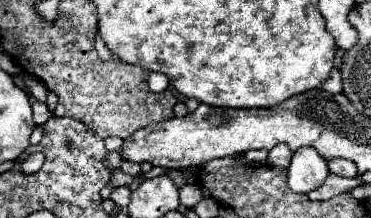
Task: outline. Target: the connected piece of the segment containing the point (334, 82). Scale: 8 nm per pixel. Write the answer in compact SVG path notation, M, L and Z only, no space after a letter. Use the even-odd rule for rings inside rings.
M337 68L331 70L329 78L323 82L321 88L327 90L327 92L331 92L331 94L339 94L341 92L341 76L339 76L339 70Z

